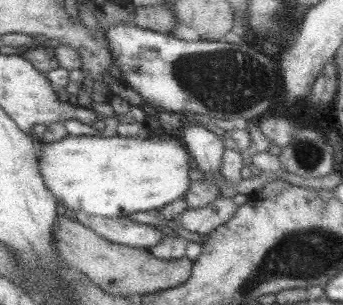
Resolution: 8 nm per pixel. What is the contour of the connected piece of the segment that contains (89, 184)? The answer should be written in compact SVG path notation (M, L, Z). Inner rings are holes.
M66 136L62 140L39 143L37 162L43 185L52 198L60 200L72 212L112 217L126 217L132 212L157 210L187 191L190 154L176 138L156 136L156 140L138 140L124 136Z

